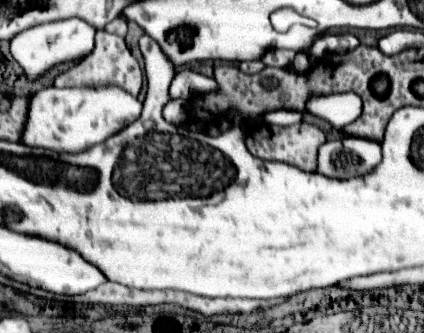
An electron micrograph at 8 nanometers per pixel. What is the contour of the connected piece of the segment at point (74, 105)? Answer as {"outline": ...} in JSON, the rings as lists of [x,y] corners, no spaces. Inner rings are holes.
{"outline":[[[48,86],[30,98],[28,128],[24,128],[24,144],[52,148],[58,152],[82,152],[98,142],[104,142],[112,132],[132,124],[142,112],[142,102],[130,96],[122,86],[80,86],[56,88]]]}

